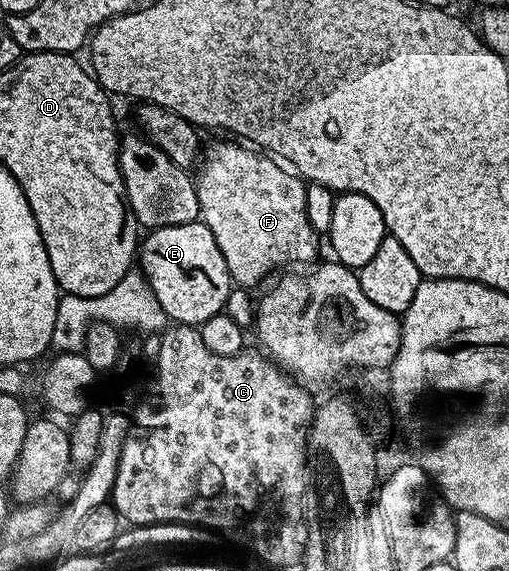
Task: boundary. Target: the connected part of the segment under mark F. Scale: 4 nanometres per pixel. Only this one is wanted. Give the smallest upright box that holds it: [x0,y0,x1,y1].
[195,140,319,287]

